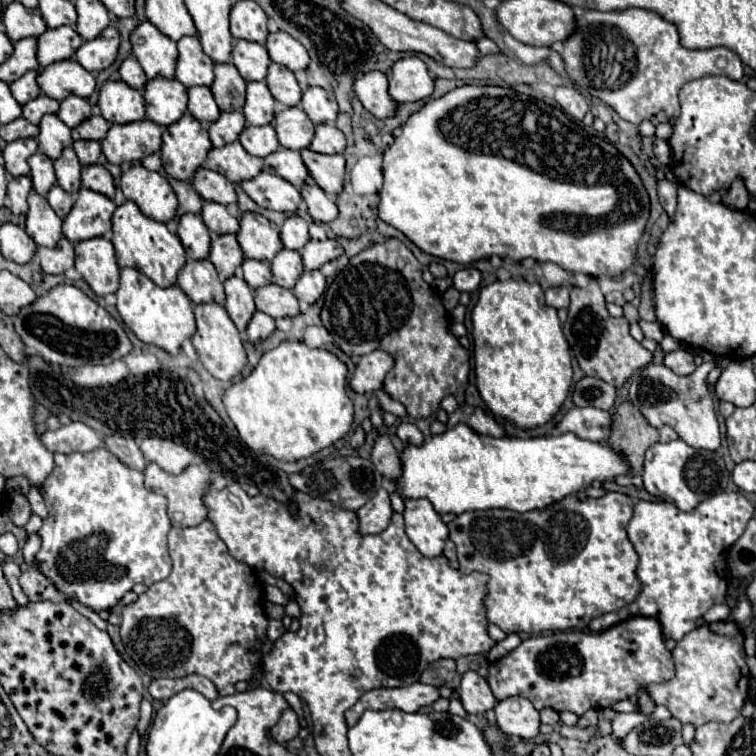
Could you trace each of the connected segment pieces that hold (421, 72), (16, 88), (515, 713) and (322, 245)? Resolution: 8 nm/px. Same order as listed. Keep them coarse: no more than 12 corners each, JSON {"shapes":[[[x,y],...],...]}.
{"shapes":[[[417,56],[397,60],[387,92],[395,102],[429,98],[433,78]],[[25,72],[9,84],[21,106],[39,96],[37,72]],[[527,698],[499,700],[495,722],[509,738],[539,734],[539,712]],[[309,240],[299,254],[307,270],[339,258],[337,240]]]}

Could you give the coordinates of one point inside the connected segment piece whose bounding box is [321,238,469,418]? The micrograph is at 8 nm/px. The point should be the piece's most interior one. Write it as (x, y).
(379, 301)

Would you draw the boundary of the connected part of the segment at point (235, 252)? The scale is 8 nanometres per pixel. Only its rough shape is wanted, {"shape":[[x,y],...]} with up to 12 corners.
{"shape":[[213,234],[209,260],[221,280],[233,276],[243,252],[233,234]]}

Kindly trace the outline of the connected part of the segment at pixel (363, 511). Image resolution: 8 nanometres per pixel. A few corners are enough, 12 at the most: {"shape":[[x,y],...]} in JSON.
{"shape":[[387,490],[357,510],[359,532],[381,534],[391,520]]}

